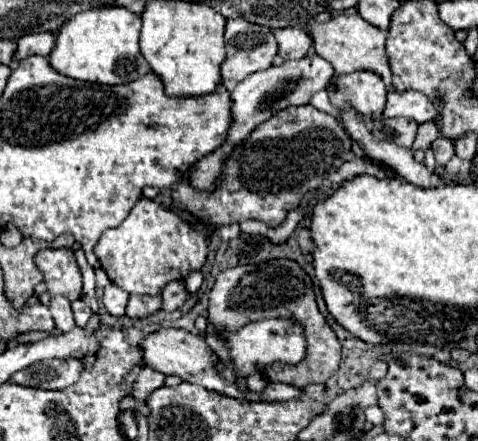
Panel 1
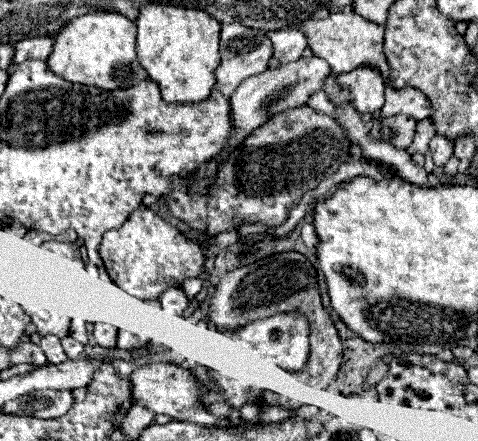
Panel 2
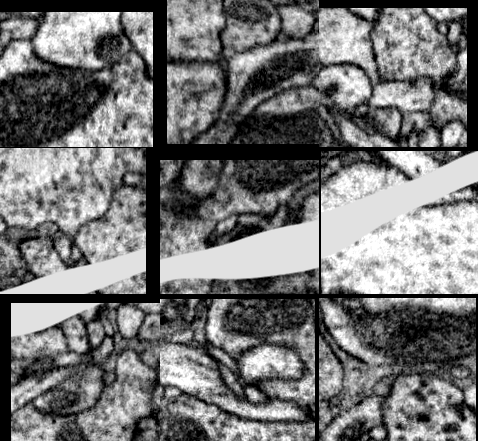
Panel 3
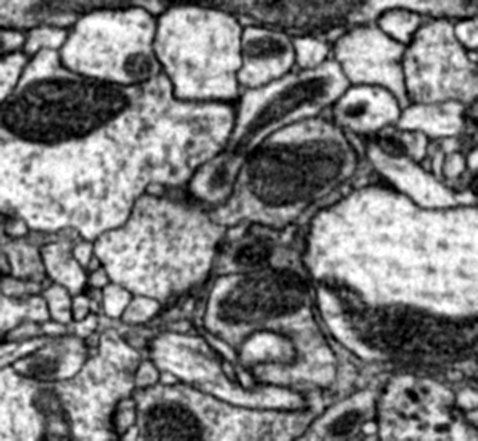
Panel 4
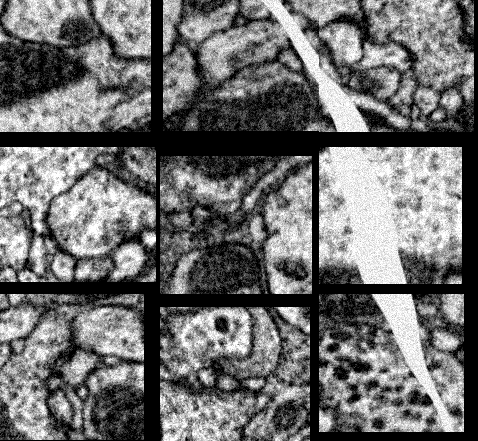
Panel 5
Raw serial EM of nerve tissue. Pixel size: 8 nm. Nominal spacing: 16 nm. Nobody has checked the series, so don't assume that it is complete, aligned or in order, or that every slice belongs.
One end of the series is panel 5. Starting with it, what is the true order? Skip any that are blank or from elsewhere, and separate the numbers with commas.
5, 2, 1, 3, 4

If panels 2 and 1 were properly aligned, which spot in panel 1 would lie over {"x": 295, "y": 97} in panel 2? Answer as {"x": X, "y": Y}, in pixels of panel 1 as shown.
{"x": 298, "y": 95}

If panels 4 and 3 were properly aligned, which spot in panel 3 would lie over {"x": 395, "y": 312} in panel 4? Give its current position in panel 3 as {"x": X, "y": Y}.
{"x": 396, "y": 313}

